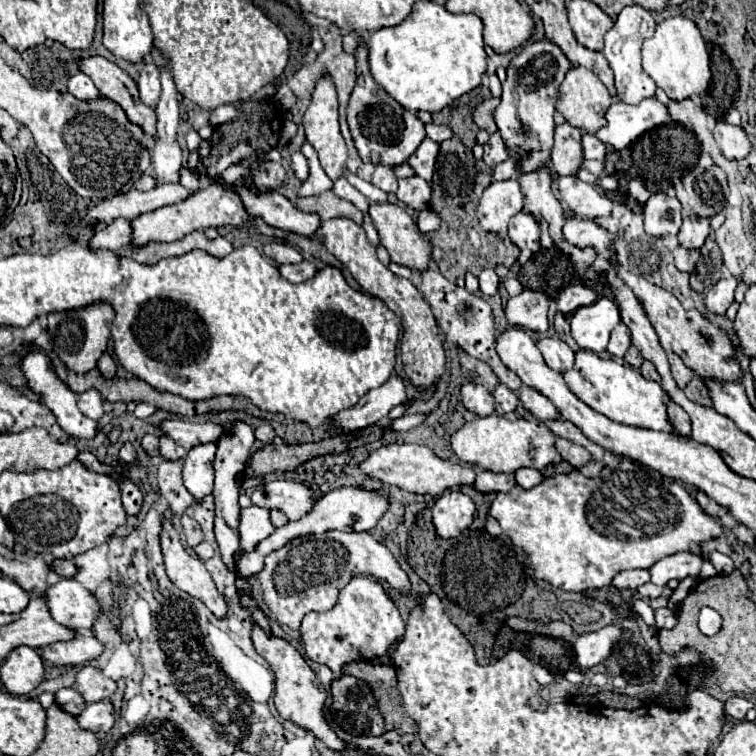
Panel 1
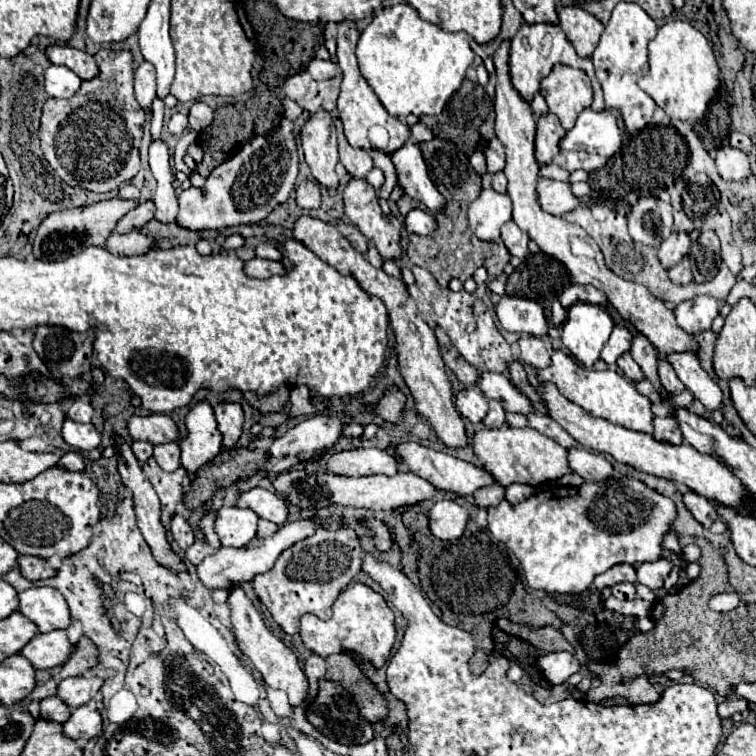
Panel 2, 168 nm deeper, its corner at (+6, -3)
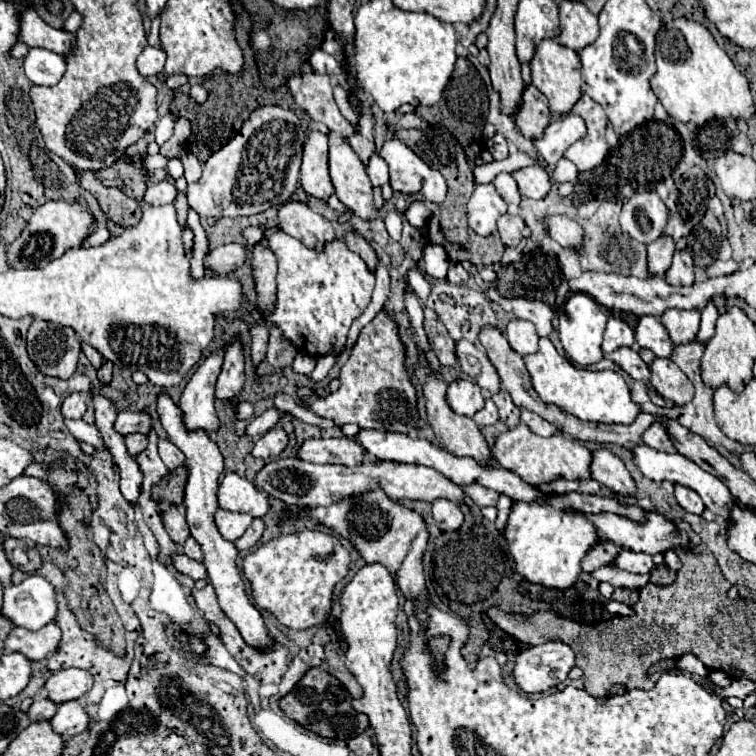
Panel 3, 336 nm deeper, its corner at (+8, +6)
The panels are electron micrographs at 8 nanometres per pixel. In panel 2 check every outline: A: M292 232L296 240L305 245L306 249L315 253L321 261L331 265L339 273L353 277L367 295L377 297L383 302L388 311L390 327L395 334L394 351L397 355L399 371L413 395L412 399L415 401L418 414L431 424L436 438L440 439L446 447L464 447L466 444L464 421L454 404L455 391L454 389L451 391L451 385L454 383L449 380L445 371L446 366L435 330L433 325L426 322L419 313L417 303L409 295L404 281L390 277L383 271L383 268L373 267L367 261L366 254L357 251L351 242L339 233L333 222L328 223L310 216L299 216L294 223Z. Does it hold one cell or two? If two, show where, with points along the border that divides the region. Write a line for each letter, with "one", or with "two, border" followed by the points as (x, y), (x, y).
A: one

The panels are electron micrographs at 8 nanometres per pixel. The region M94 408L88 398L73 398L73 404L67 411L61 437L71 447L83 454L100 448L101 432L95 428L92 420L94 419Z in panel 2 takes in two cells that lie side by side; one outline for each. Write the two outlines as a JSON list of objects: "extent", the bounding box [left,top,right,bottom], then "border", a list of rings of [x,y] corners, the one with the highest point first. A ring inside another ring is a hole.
[{"extent":[65,398,94,423],"border":[[[73,398],[73,404],[69,407],[65,417],[77,423],[91,423],[94,414],[94,408],[88,398]]]},{"extent":[61,417,102,454],"border":[[[65,417],[62,425],[61,437],[72,447],[72,450],[78,450],[84,454],[95,447],[100,448],[102,434],[92,422],[77,423]]]}]

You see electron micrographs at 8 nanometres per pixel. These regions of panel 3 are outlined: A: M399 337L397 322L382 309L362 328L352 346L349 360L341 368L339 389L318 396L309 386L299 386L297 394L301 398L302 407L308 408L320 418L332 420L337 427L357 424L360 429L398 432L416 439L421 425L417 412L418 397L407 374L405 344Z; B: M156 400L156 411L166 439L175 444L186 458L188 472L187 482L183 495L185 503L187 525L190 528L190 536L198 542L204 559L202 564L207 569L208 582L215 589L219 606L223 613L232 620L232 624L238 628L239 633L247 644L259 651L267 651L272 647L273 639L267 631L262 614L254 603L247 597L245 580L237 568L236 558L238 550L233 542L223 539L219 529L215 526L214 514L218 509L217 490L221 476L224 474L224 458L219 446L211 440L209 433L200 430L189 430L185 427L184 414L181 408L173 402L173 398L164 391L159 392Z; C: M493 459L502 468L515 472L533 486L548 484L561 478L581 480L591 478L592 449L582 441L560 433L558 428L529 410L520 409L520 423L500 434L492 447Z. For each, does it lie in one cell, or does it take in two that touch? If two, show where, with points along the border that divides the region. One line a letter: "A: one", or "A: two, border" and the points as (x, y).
A: one
B: one
C: two, border (520, 423), (524, 423), (541, 436), (558, 433)

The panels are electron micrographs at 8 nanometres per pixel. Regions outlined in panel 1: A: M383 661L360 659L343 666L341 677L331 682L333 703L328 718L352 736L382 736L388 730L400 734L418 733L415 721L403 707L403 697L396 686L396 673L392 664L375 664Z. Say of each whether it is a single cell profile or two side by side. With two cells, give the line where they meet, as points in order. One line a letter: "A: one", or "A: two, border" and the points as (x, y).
A: two, border (342, 675), (354, 675), (358, 679), (362, 679), (369, 686), (386, 730)

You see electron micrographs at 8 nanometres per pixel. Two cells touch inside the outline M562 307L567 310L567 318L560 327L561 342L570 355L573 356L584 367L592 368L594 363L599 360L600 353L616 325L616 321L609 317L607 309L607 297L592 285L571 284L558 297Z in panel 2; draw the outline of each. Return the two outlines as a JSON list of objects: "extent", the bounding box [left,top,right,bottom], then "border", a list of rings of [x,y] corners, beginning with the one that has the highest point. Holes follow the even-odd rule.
[{"extent":[558,283,608,309],"border":[[[574,283],[564,289],[564,292],[558,297],[558,301],[565,309],[569,309],[571,305],[577,303],[591,303],[604,307],[608,305],[607,297],[600,289],[596,289],[592,285],[578,285]]]},{"extent":[560,303,616,368],"border":[[[577,303],[567,310],[567,318],[560,327],[561,342],[570,355],[584,367],[592,368],[616,325],[607,307],[591,303]]]}]

